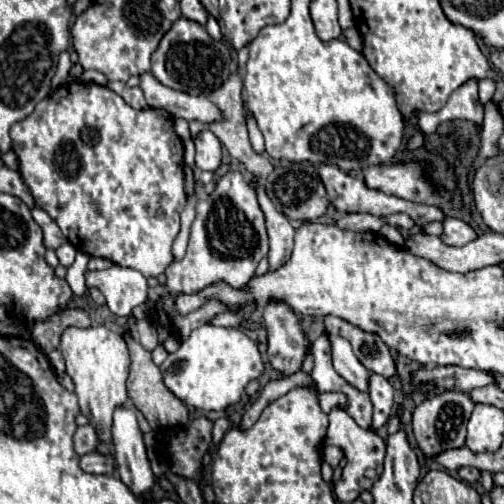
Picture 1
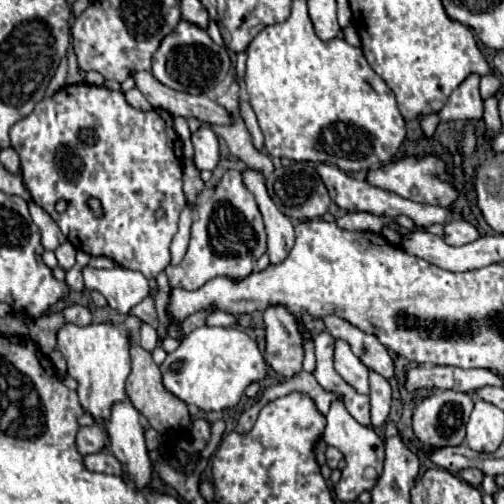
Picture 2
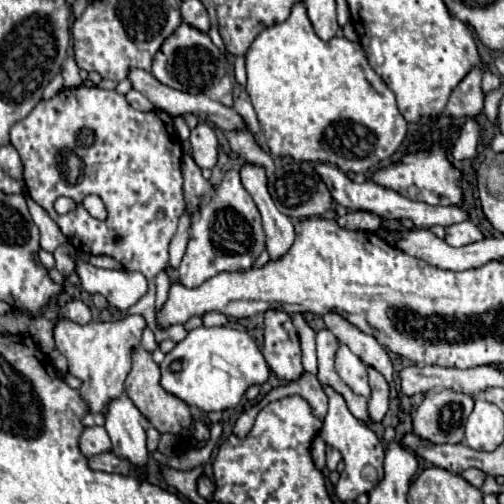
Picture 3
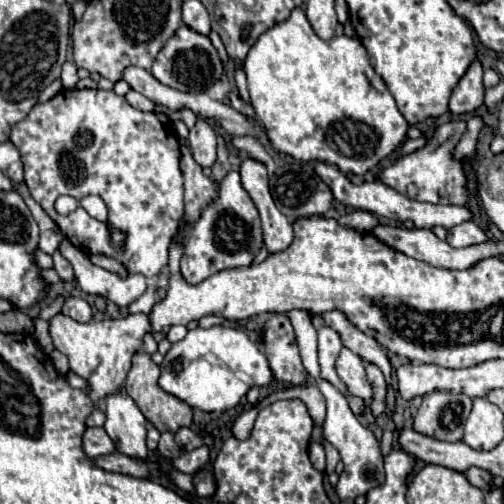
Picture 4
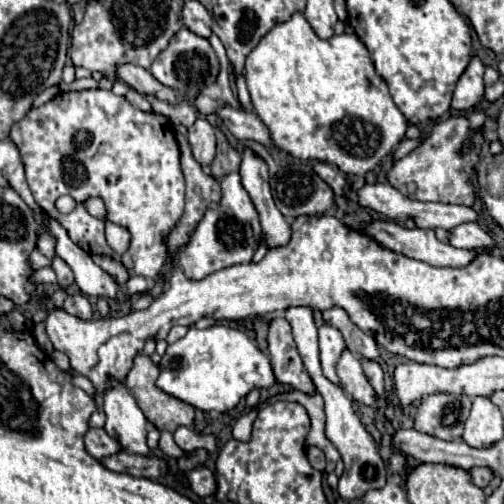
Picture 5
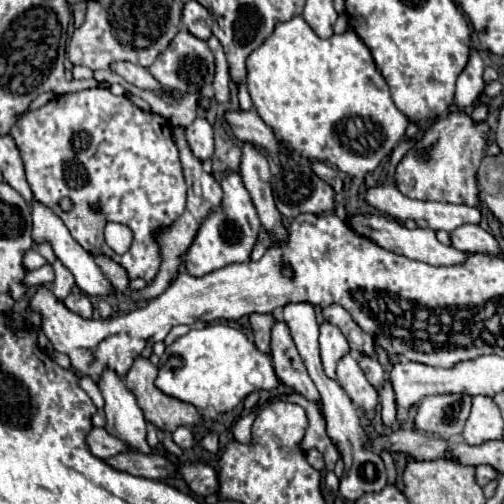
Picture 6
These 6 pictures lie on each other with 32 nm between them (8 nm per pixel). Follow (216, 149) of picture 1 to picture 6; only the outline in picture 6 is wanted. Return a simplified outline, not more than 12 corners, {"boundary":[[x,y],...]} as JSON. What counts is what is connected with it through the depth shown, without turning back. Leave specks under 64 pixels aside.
{"boundary":[[196,118],[186,128],[194,156],[204,162],[214,156],[214,130]]}

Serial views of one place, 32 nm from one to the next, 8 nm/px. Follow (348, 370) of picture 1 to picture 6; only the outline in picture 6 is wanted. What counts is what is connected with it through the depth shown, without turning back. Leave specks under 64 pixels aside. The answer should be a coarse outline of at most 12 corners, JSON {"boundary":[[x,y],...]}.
{"boundary":[[354,354],[338,362],[338,384],[364,410],[378,406]]}

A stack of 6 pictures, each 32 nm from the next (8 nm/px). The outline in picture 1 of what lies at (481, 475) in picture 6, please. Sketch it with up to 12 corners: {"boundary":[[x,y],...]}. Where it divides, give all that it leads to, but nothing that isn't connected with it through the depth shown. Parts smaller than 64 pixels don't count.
{"boundary":[[470,466],[458,470],[460,480],[468,484],[480,480],[480,470]]}

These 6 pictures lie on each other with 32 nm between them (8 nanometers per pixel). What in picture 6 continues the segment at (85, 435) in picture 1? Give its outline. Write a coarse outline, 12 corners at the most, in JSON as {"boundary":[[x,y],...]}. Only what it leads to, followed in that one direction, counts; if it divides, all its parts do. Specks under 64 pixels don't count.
{"boundary":[[104,428],[86,436],[88,450],[96,458],[126,452],[126,444]]}

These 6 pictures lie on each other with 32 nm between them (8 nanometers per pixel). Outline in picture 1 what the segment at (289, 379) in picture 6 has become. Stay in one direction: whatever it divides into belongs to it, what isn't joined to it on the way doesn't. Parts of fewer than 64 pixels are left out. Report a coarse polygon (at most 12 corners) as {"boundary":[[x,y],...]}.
{"boundary":[[284,300],[264,306],[268,360],[282,374],[298,372],[306,338]]}

